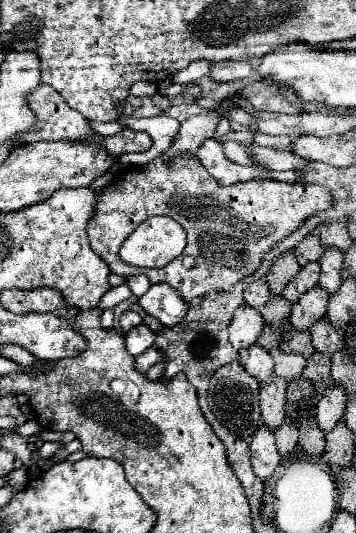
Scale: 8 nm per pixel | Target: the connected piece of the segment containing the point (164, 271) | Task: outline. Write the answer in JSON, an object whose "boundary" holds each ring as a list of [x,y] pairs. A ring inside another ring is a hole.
{"boundary":[[[178,155],[178,159],[170,159],[166,163],[160,157],[150,161],[148,165],[142,167],[124,167],[114,181],[98,193],[98,199],[94,203],[94,215],[88,221],[88,241],[90,247],[108,263],[110,271],[130,277],[130,275],[146,275],[152,283],[168,283],[176,291],[180,291],[182,299],[190,303],[196,297],[206,295],[208,291],[226,291],[246,275],[254,273],[260,265],[260,257],[282,237],[292,233],[304,219],[308,219],[312,213],[320,209],[328,209],[332,201],[330,191],[326,191],[320,185],[304,185],[304,183],[278,183],[270,179],[252,179],[236,185],[222,187],[218,185],[210,173],[202,167],[198,157],[194,155]],[[150,215],[168,215],[176,219],[188,233],[188,245],[182,251],[180,257],[164,265],[162,269],[140,269],[134,265],[128,265],[120,259],[118,249],[122,241],[140,225],[144,219]]]}

